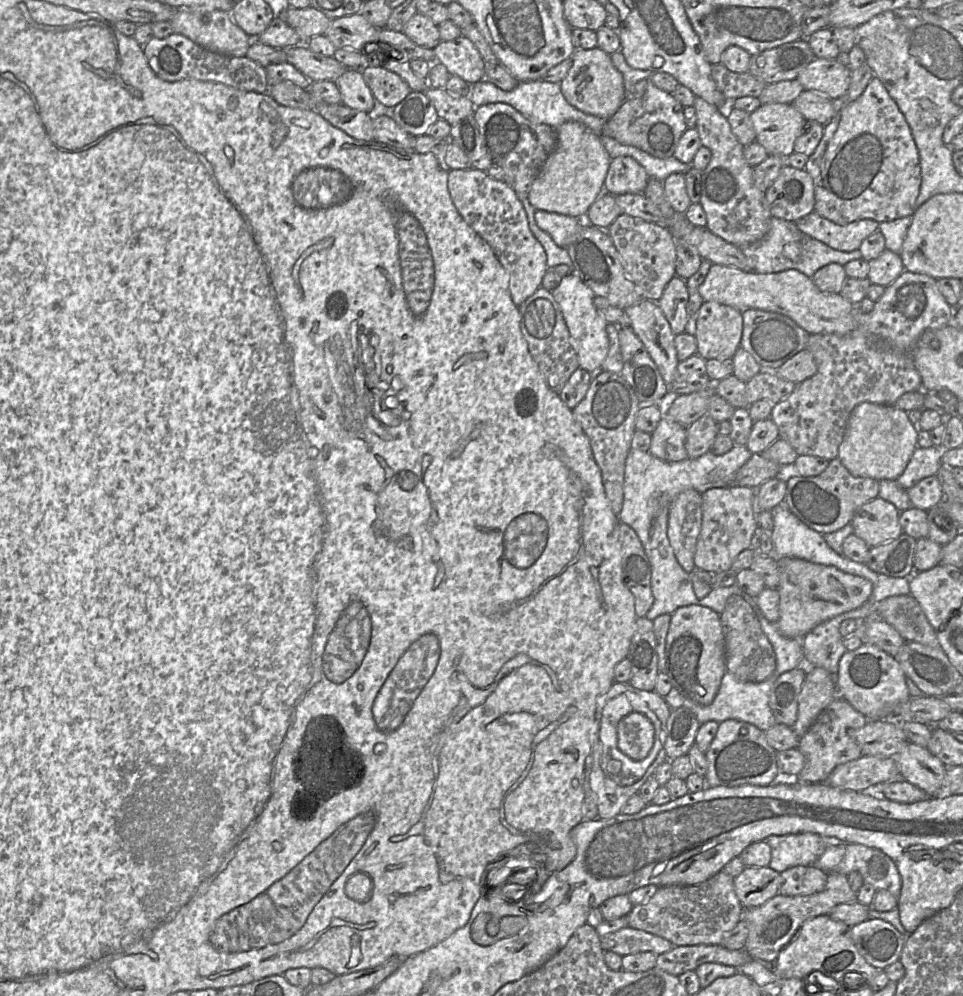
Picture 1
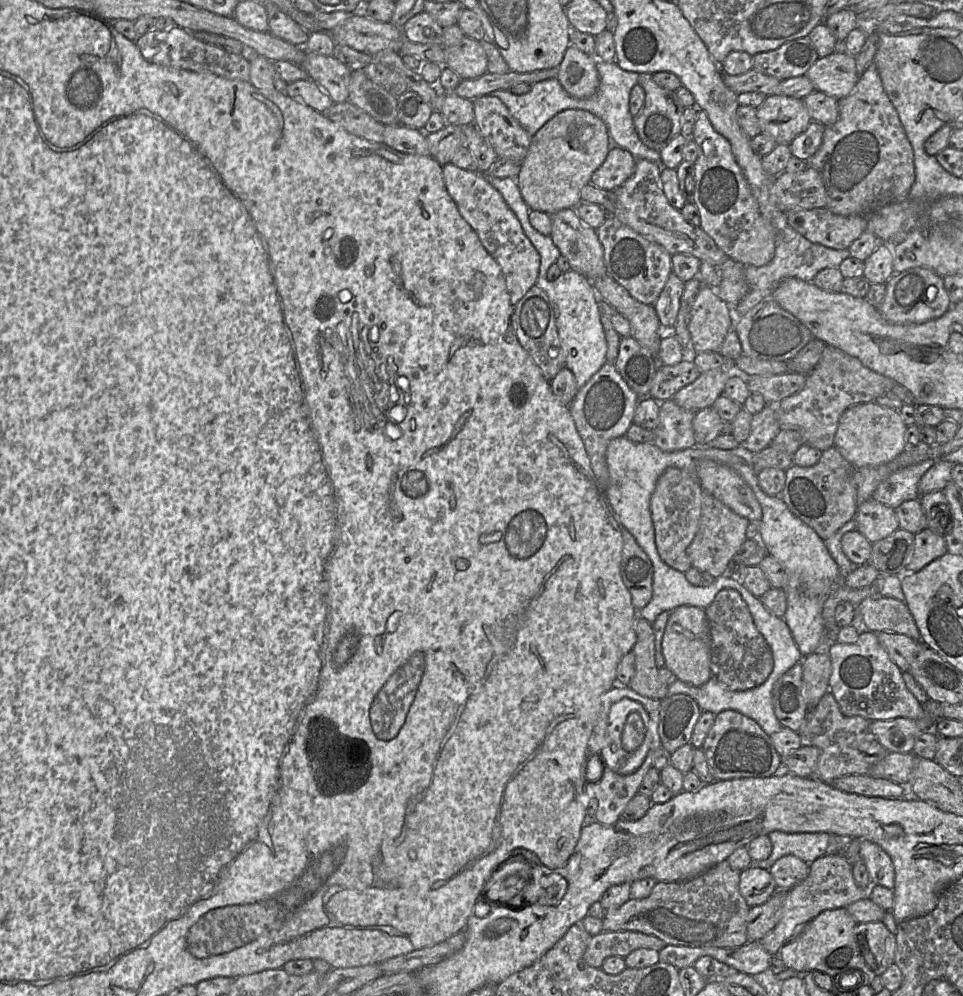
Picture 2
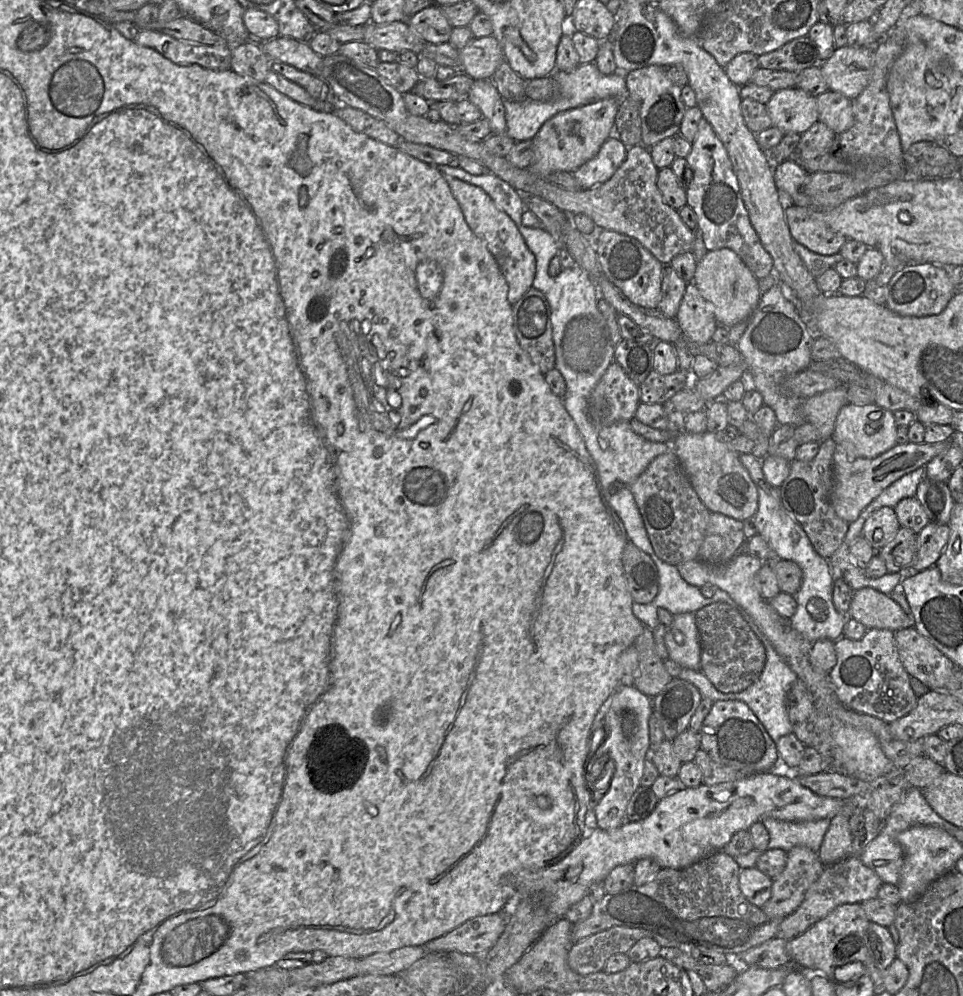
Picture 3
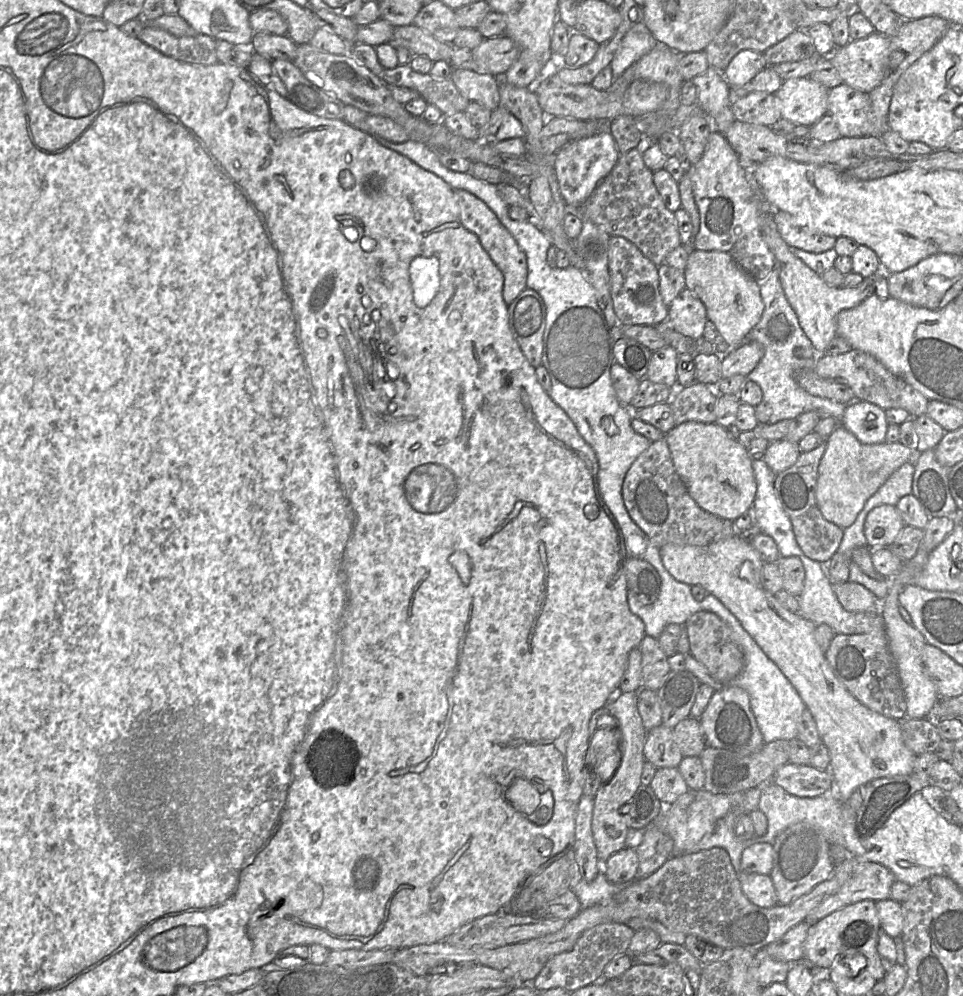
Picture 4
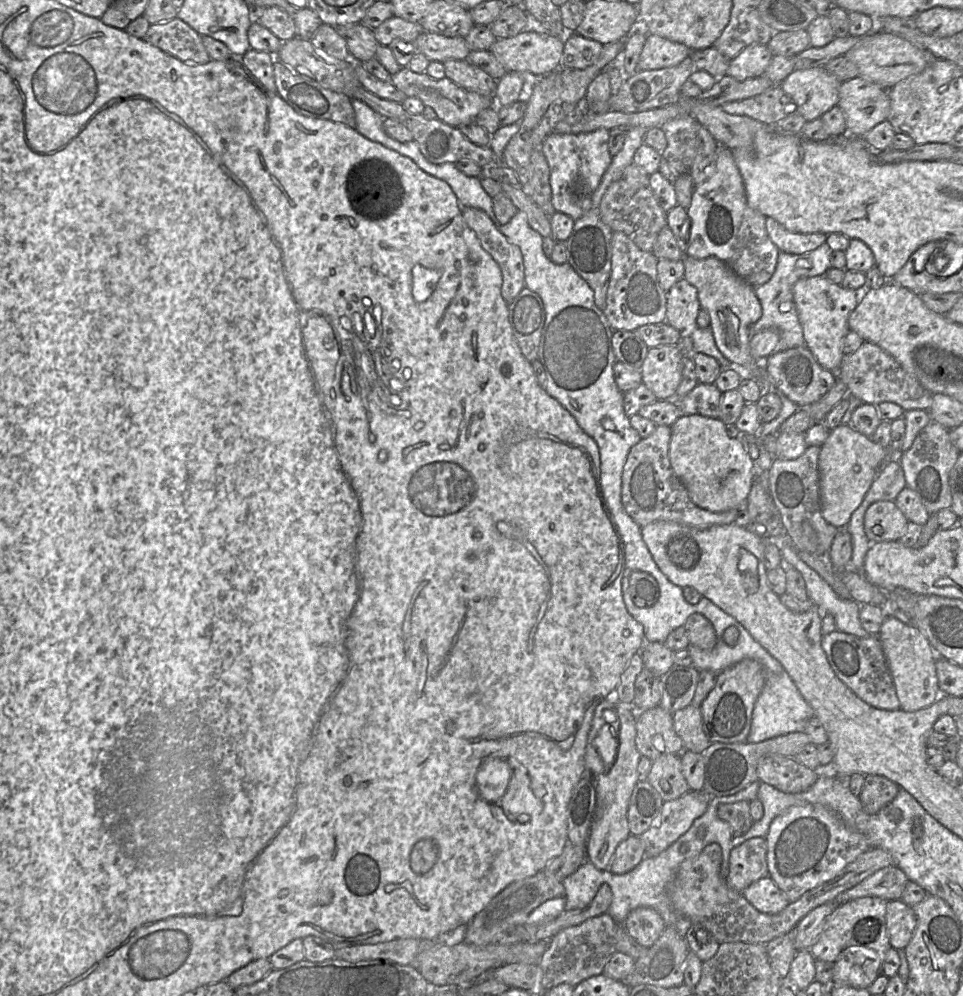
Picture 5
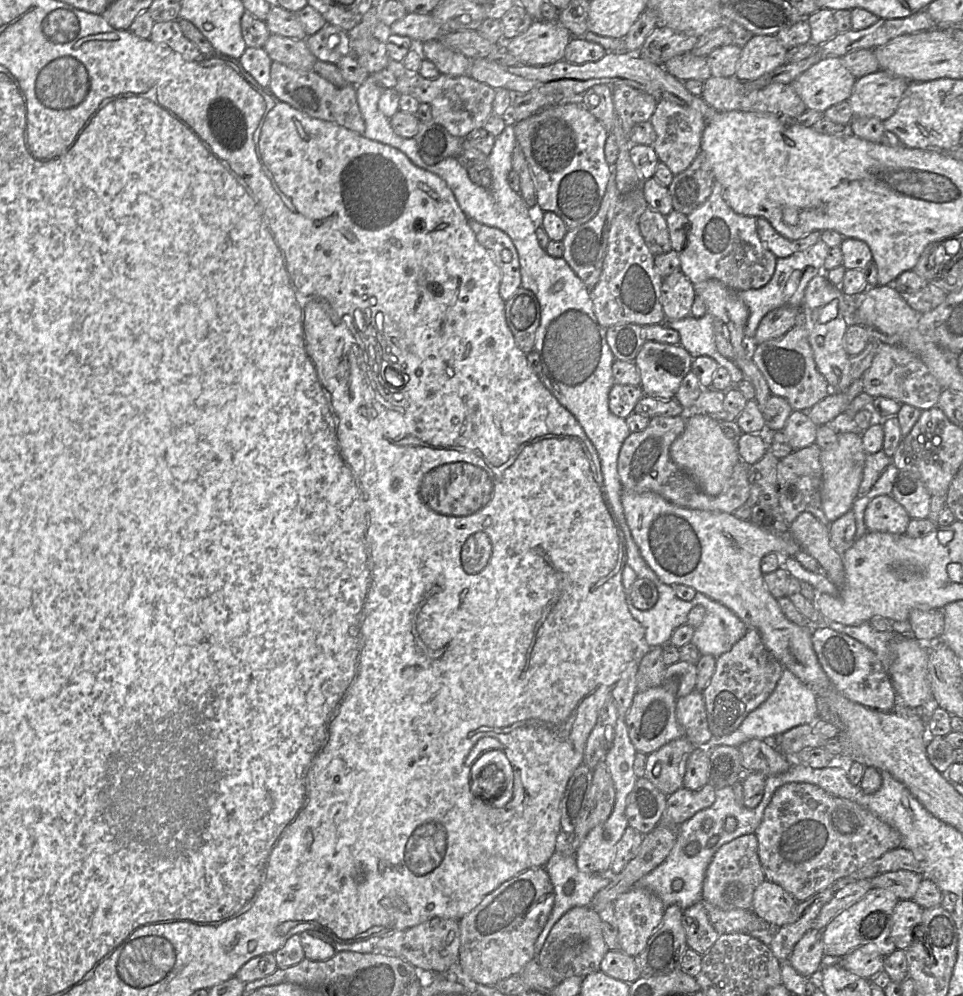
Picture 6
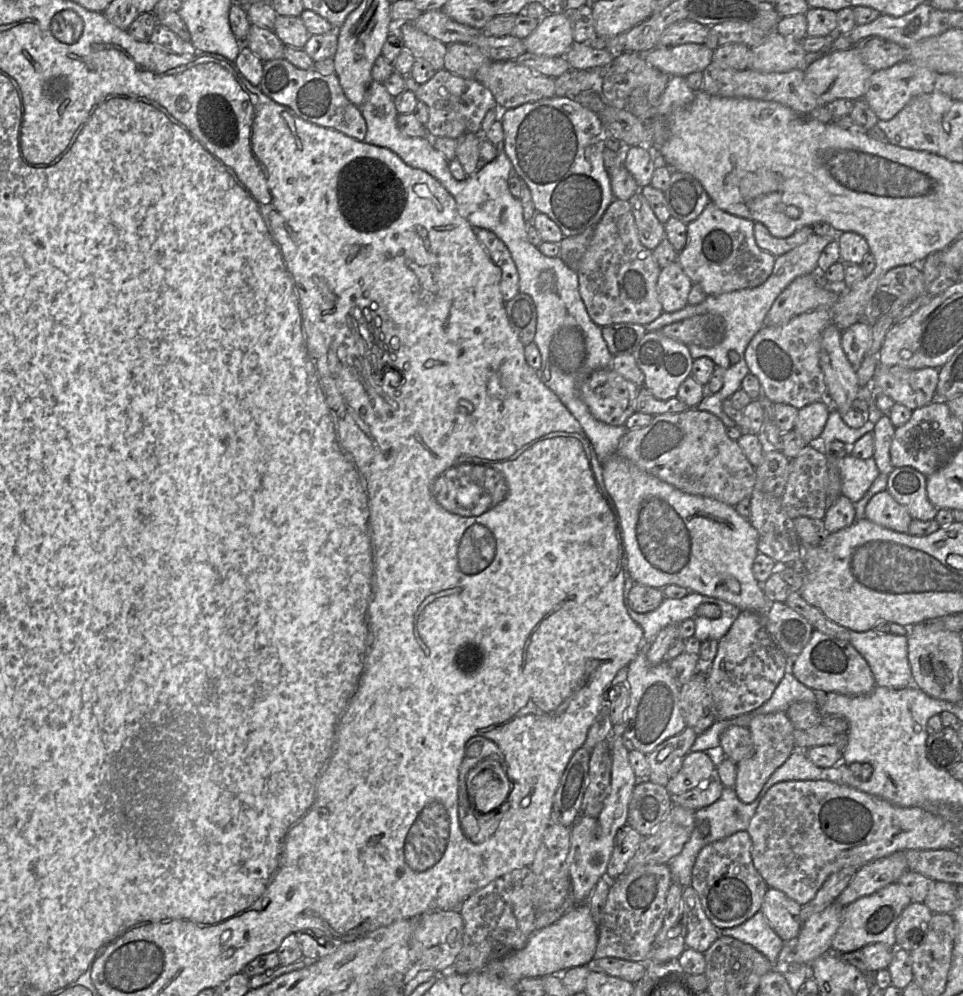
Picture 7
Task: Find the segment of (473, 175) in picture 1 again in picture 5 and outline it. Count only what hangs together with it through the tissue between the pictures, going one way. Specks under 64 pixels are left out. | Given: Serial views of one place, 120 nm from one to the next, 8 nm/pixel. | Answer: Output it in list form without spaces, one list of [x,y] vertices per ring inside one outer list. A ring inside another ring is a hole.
[[[462,207],[466,224],[478,237],[482,248],[497,262],[502,272],[501,294],[509,304],[525,287],[524,263],[520,248],[512,244],[482,210]]]

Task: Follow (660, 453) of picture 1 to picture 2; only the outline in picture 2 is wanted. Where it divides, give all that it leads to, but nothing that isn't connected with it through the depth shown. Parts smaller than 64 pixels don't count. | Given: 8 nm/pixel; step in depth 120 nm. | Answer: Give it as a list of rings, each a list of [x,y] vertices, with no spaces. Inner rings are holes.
[[[673,399],[660,403],[653,443],[662,451],[674,452],[696,445],[692,422],[695,412],[678,406]]]

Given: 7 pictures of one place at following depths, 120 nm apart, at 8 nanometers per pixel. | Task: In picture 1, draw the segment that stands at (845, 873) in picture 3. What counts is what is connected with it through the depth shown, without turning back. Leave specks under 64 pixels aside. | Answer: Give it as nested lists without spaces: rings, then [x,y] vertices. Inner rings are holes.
[[[840,873],[827,874],[827,882],[821,892],[798,896],[777,894],[761,906],[744,909],[740,920],[744,920],[747,924],[748,937],[744,950],[750,958],[761,963],[774,962],[780,950],[789,943],[806,920],[820,915],[828,915],[839,904],[856,901],[857,895],[850,888],[846,875]]]

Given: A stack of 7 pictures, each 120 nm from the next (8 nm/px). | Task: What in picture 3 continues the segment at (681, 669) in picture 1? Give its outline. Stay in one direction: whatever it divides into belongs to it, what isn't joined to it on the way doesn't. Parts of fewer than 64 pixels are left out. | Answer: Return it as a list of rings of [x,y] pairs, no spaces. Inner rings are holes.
[[[695,613],[674,615],[664,640],[668,659],[676,662],[683,669],[700,669],[701,650]]]

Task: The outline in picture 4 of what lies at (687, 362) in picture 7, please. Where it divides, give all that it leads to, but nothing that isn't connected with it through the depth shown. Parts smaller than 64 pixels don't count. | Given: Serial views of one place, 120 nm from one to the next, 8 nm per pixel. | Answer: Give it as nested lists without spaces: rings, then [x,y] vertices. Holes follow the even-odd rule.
[[[667,345],[652,352],[646,378],[676,390],[678,388],[676,367],[677,352]]]

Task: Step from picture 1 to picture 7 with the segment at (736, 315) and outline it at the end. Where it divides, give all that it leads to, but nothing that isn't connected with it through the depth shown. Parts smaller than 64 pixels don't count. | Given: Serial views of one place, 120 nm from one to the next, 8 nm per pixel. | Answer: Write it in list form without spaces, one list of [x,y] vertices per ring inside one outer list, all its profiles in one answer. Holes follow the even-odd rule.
[[[677,261],[661,268],[657,289],[663,312],[676,312],[688,305],[688,295],[692,285]]]

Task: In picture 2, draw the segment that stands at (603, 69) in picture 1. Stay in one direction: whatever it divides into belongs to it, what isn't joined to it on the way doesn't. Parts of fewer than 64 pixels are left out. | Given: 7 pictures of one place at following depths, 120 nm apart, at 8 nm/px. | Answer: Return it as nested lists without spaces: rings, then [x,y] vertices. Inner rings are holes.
[[[570,44],[558,66],[557,79],[572,97],[589,98],[597,92],[600,85],[596,64],[595,56],[589,56]]]

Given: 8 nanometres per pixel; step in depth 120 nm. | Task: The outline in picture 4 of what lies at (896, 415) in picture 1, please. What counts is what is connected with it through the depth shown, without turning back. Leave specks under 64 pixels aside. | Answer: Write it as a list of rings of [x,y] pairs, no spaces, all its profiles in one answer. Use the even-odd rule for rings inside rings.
[[[856,400],[846,405],[840,425],[863,444],[881,444],[885,442],[889,424],[884,409]]]

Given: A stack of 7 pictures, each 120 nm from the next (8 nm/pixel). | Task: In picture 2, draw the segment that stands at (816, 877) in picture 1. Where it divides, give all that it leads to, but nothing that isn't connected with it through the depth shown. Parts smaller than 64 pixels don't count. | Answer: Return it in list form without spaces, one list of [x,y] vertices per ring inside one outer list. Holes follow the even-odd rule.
[[[793,855],[779,858],[769,869],[771,876],[781,891],[788,891],[801,883],[809,874],[809,864]]]

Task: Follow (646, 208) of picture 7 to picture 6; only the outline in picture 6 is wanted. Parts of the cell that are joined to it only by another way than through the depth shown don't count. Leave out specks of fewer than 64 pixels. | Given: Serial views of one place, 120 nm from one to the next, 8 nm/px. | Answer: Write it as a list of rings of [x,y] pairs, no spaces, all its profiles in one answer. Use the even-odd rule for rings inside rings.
[[[647,207],[640,216],[638,225],[646,245],[654,256],[672,250],[665,216]]]

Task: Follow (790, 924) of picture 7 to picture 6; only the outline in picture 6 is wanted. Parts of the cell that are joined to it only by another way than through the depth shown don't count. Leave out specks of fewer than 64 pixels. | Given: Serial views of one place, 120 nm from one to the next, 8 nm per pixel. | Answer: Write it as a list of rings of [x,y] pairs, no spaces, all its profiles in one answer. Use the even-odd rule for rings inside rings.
[[[765,880],[753,893],[752,910],[770,926],[779,928],[792,920],[796,904],[781,886]]]

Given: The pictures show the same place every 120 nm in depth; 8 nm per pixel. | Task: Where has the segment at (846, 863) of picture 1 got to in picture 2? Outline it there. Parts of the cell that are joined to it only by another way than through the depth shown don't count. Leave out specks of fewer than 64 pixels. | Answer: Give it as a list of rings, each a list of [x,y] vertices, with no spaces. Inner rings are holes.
[[[772,831],[767,834],[771,841],[772,851],[765,860],[752,861],[751,867],[768,870],[781,857],[793,855],[810,864],[828,853],[828,842],[831,834],[816,833],[785,833]],[[862,840],[860,857],[866,865],[872,884],[893,890],[895,871],[890,856],[879,845]]]

